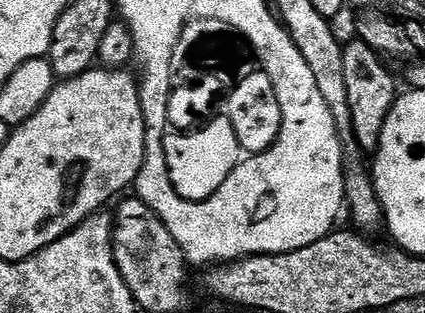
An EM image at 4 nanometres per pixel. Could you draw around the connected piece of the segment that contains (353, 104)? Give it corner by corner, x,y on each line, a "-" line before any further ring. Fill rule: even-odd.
357,40
343,45
344,84
348,88
348,108
352,108
352,128
357,149
377,151
384,120
394,106
394,78
385,61
368,44
-
386,65
386,66
385,66

